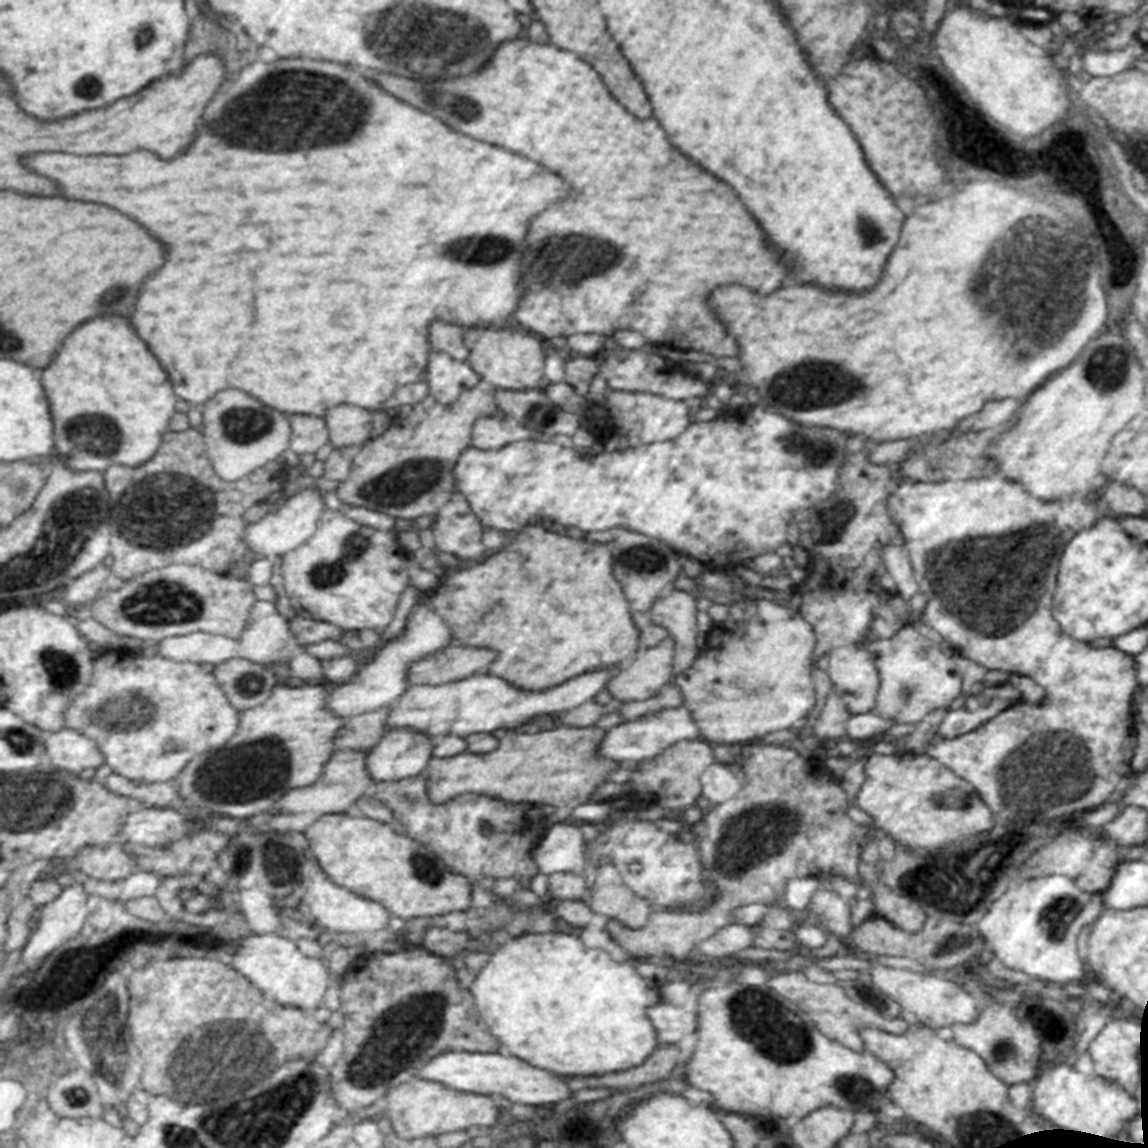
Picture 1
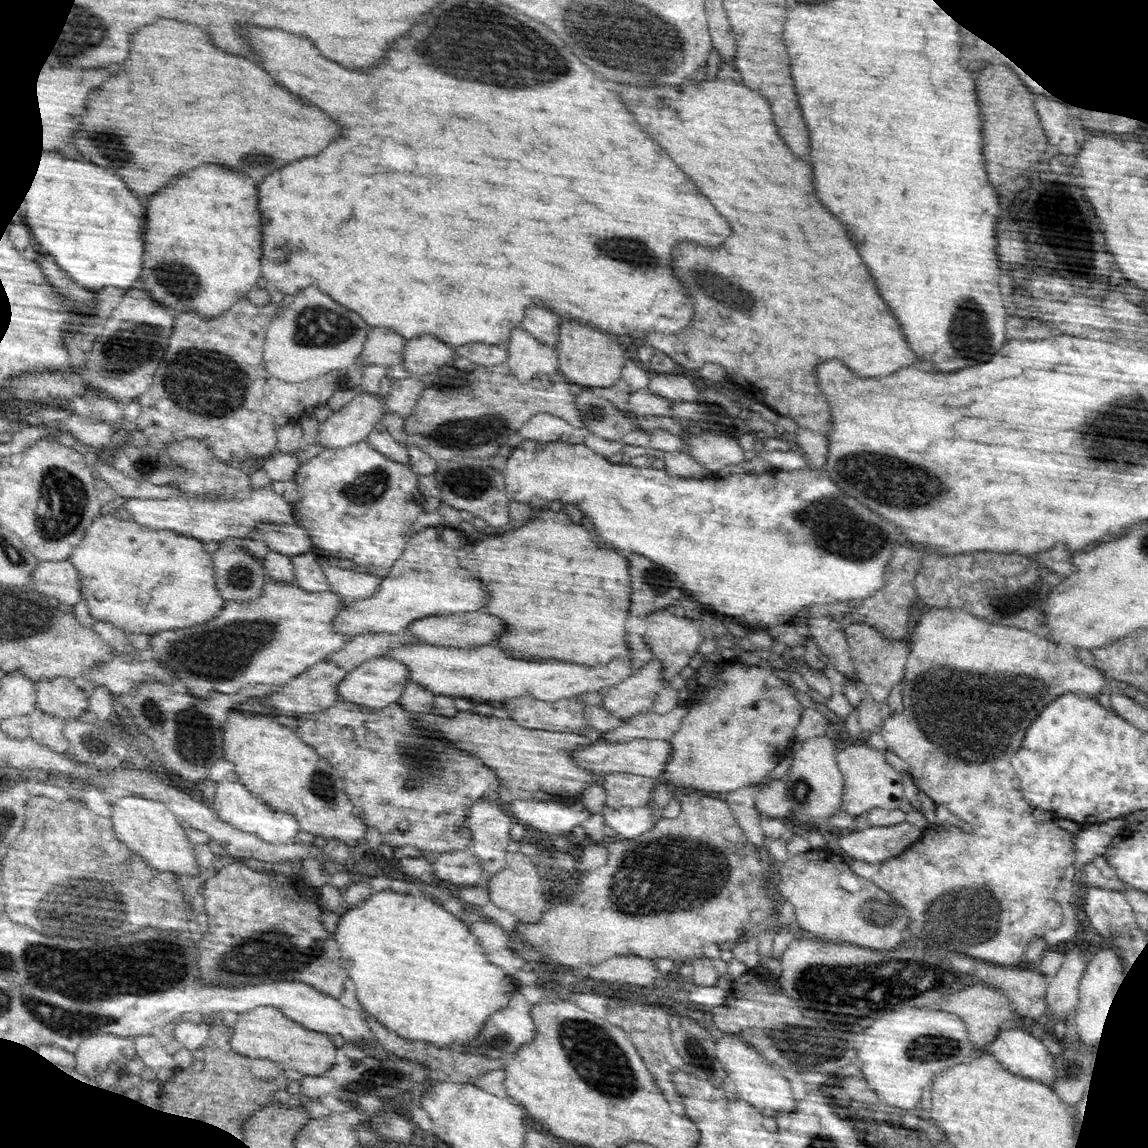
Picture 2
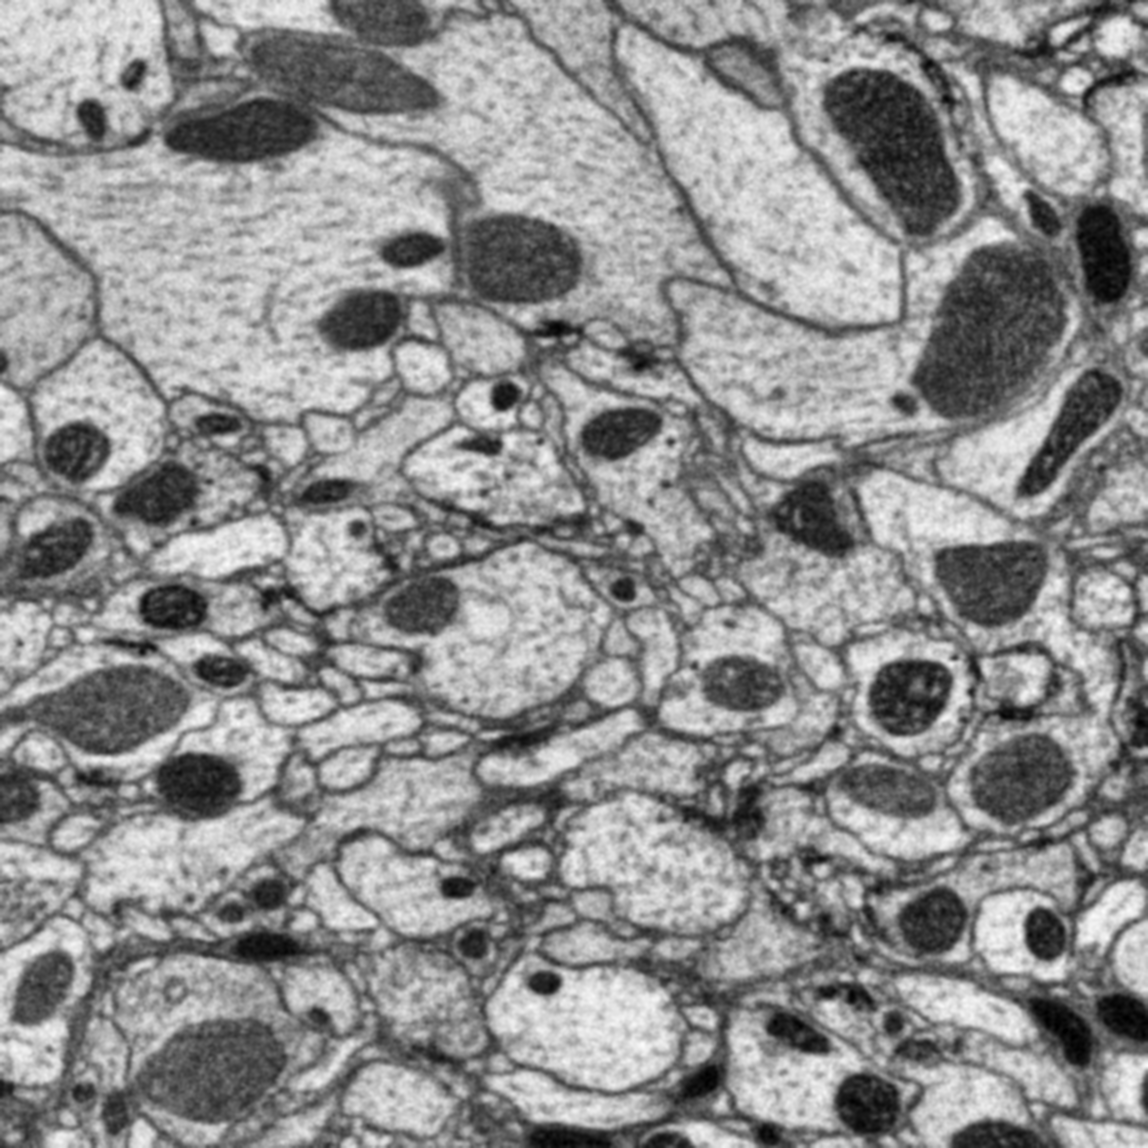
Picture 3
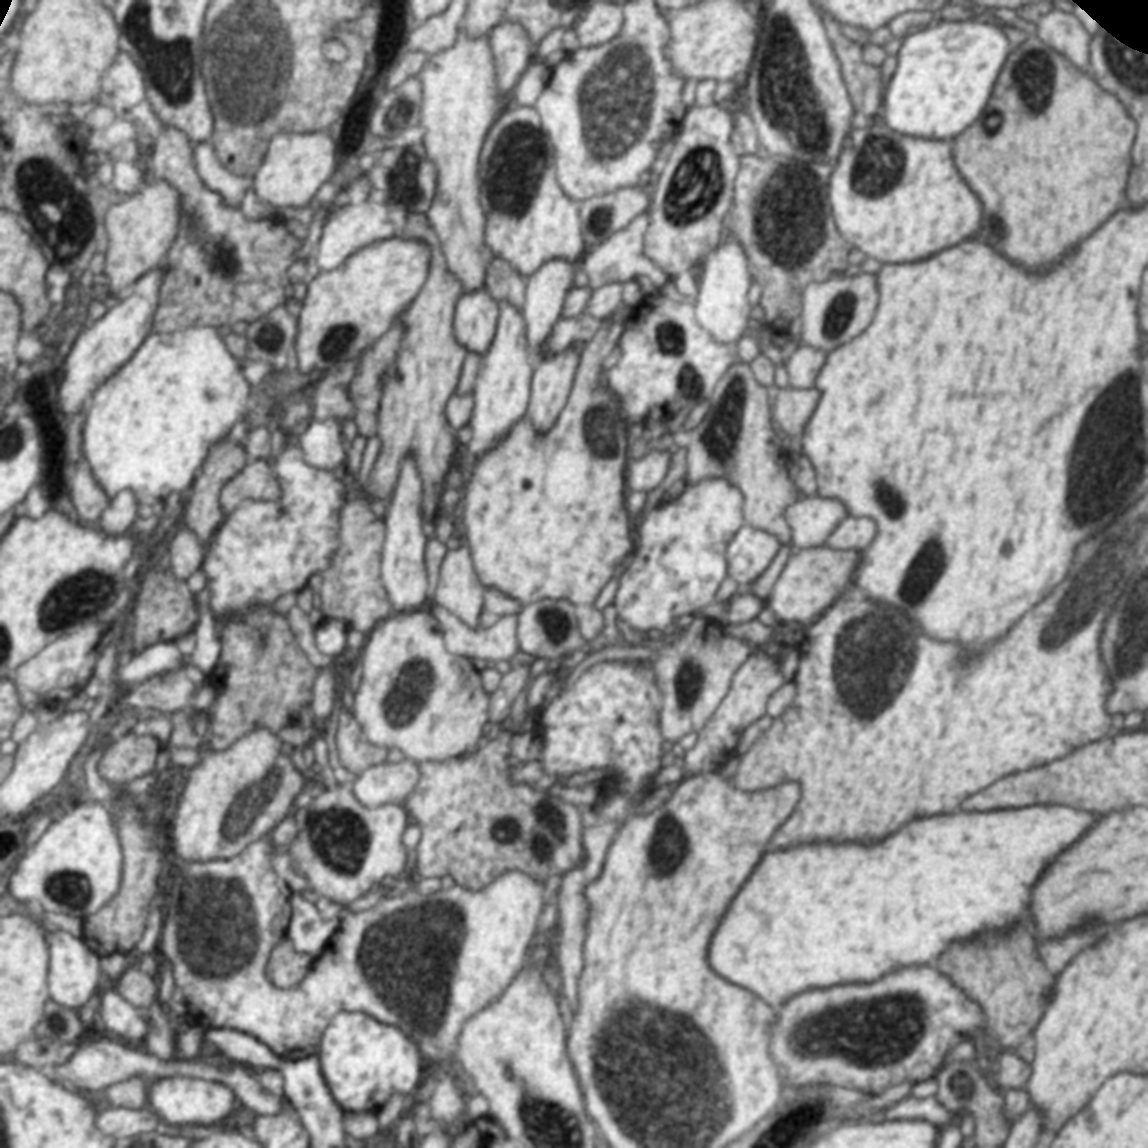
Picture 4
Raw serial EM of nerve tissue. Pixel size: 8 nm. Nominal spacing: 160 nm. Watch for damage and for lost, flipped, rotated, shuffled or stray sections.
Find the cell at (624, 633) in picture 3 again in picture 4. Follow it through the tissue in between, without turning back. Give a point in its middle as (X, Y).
(495, 604)

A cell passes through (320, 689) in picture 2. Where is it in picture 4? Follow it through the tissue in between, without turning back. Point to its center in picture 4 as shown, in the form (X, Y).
(459, 102)

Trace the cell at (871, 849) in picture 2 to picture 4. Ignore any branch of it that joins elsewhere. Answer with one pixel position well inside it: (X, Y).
(309, 933)

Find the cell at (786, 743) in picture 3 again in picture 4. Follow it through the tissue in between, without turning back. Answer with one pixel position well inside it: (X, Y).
(355, 755)

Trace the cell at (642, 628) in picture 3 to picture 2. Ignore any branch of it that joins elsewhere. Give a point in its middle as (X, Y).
(674, 640)

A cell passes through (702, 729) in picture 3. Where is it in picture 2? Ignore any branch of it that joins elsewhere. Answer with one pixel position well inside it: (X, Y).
(738, 733)

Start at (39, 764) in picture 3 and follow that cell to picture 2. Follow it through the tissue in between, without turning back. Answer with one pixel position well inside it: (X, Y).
(59, 581)

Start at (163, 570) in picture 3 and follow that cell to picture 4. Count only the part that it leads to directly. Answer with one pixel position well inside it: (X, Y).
(721, 309)

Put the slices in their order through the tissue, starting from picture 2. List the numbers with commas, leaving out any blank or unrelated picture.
2, 1, 4, 3

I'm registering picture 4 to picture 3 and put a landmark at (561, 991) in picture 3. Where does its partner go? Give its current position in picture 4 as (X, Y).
(191, 408)

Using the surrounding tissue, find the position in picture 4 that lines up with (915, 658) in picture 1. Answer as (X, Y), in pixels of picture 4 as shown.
(370, 860)

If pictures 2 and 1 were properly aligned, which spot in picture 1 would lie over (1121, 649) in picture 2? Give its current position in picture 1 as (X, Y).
(1115, 465)

